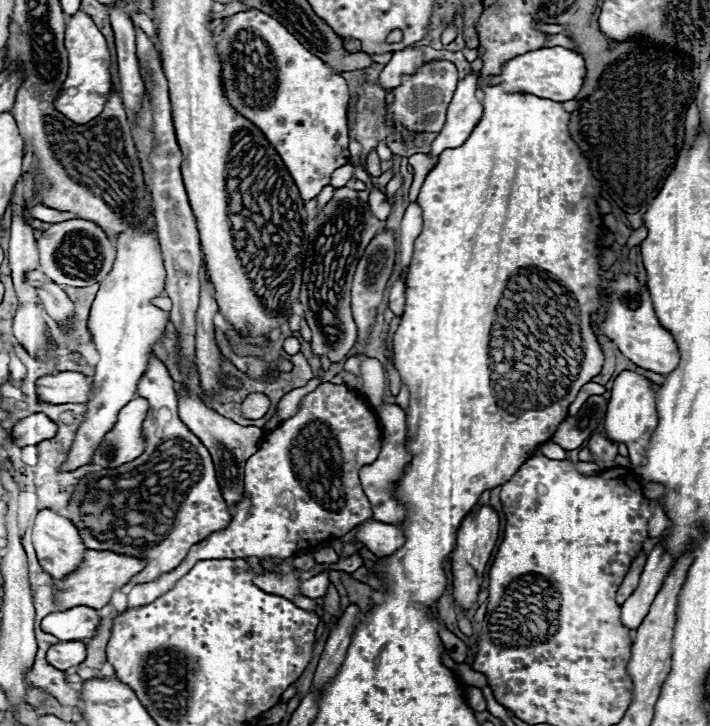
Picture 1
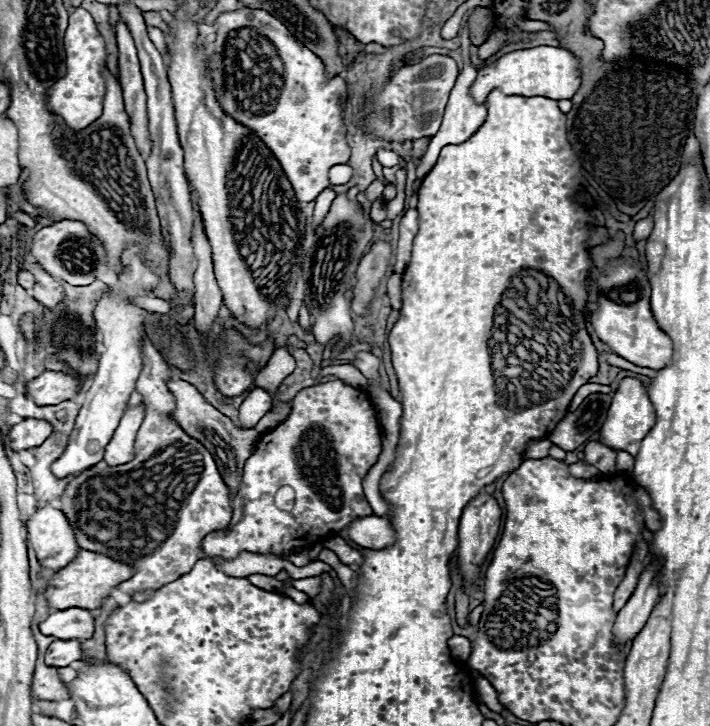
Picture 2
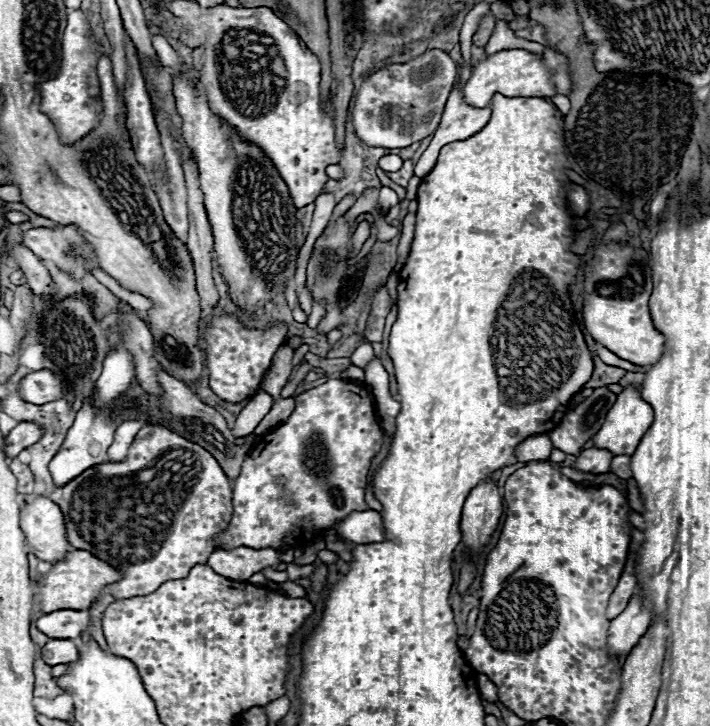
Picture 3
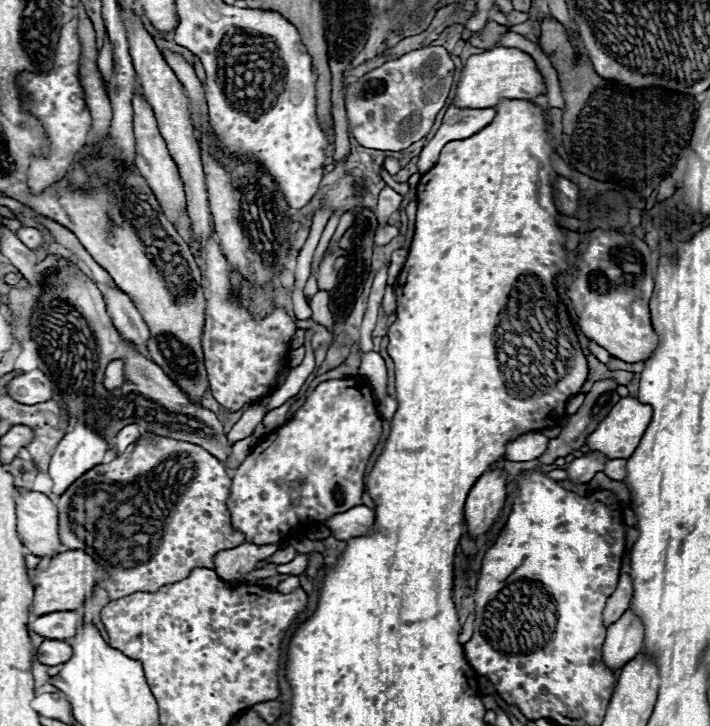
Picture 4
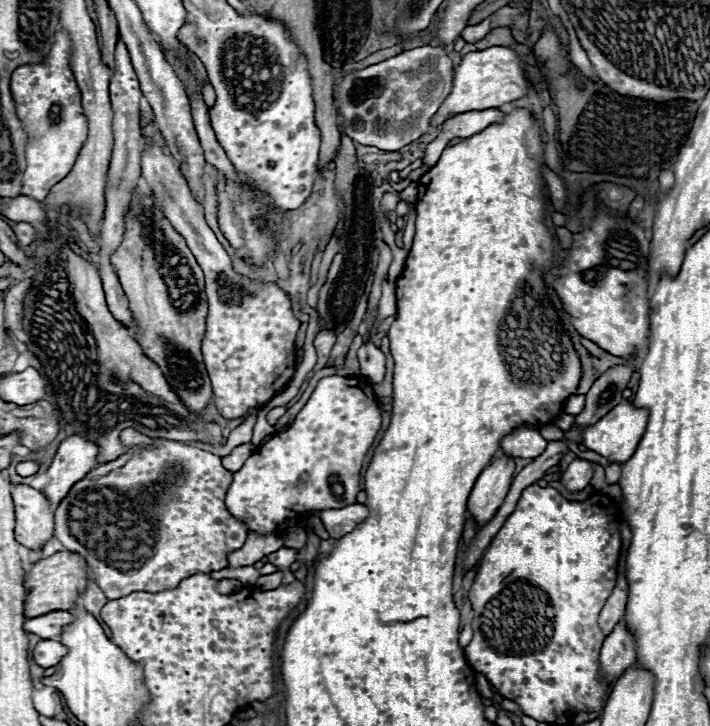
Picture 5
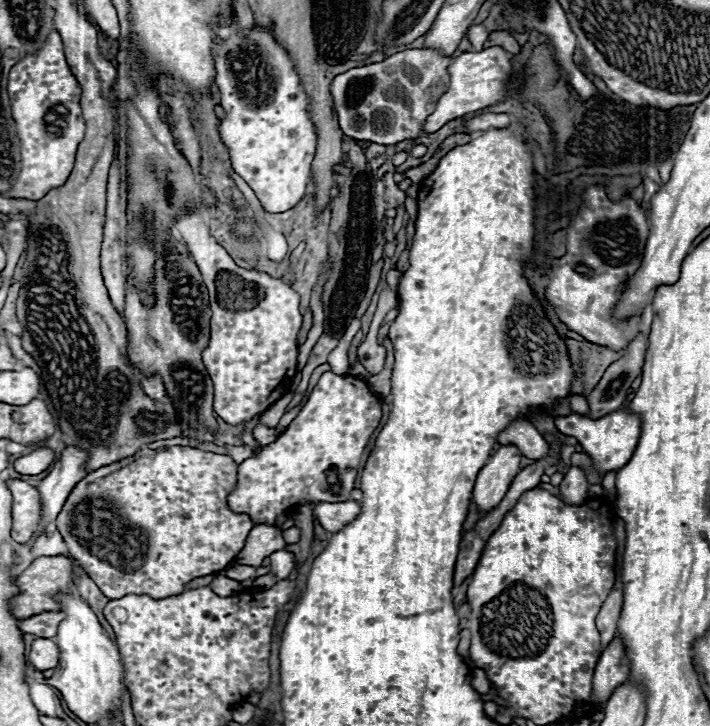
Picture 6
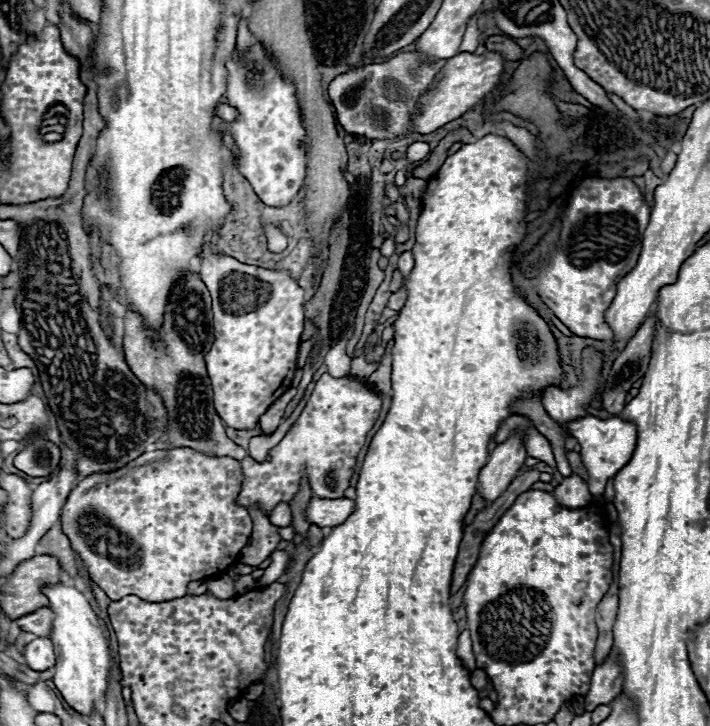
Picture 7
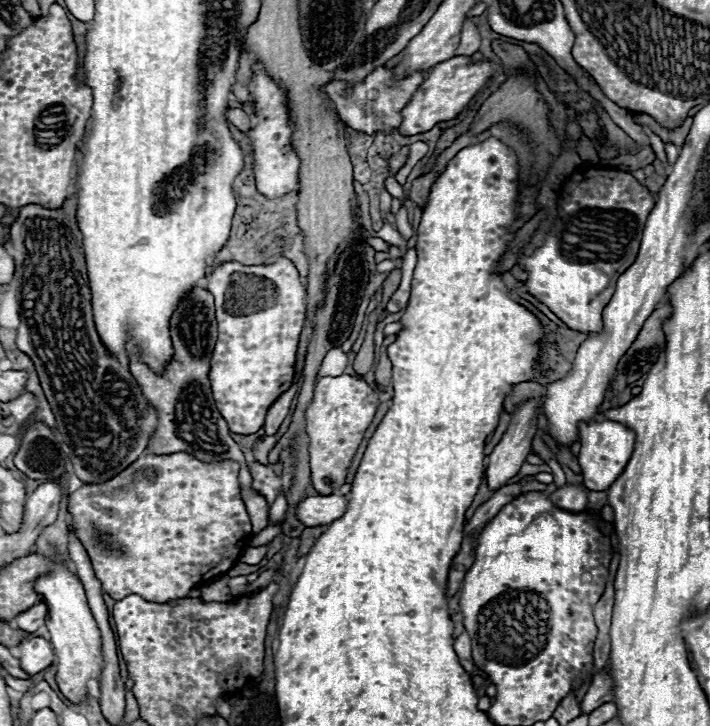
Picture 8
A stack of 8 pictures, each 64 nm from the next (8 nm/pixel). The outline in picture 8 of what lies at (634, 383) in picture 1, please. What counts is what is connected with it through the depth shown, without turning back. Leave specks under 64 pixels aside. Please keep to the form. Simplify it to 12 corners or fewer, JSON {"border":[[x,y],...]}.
{"border":[[582,422],[584,484],[608,490],[632,456],[632,430]]}

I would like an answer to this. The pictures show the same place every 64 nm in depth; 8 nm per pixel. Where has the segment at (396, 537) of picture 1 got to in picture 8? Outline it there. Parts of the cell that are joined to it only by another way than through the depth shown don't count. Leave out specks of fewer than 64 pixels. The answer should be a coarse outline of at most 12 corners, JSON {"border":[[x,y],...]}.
{"border":[[310,496],[296,508],[304,526],[344,514],[346,496]]}

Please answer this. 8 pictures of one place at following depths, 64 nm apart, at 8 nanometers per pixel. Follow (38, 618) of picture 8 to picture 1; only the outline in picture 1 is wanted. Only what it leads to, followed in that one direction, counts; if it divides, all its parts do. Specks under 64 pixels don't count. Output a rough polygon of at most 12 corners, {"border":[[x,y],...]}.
{"border":[[94,608],[52,612],[42,630],[58,640],[90,640],[100,622]]}

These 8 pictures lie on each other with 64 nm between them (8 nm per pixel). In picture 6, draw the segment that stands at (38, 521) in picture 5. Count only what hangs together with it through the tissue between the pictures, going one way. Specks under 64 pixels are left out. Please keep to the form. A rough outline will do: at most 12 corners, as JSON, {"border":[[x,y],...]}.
{"border":[[8,478],[12,538],[28,542],[40,520],[34,486]]}

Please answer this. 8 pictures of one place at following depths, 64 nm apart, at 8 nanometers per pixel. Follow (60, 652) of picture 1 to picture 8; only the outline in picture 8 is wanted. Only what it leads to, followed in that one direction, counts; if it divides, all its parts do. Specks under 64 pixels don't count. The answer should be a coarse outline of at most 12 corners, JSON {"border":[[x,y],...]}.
{"border":[[44,638],[24,640],[10,648],[30,676],[54,662]]}

